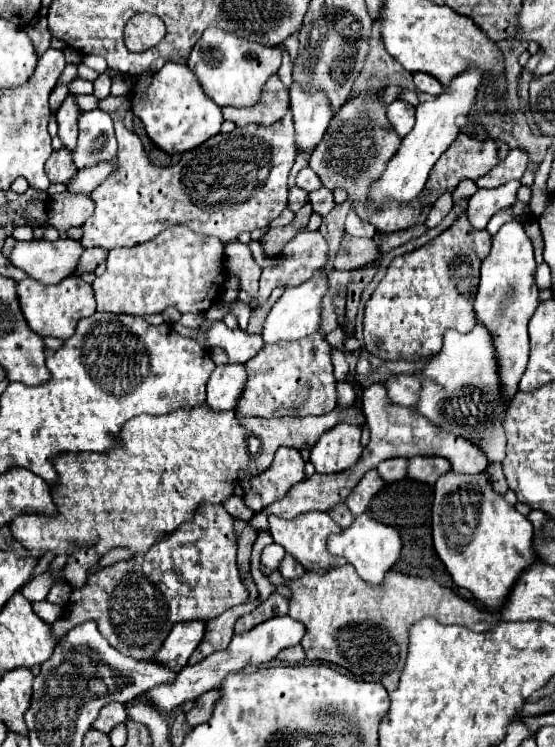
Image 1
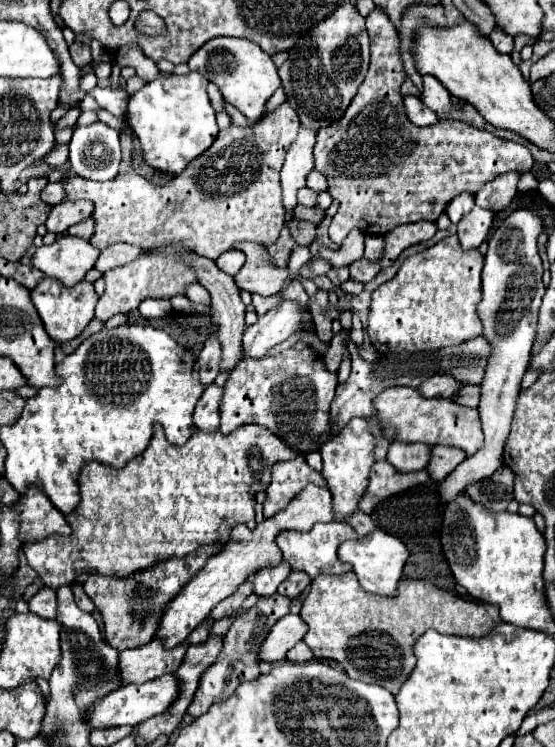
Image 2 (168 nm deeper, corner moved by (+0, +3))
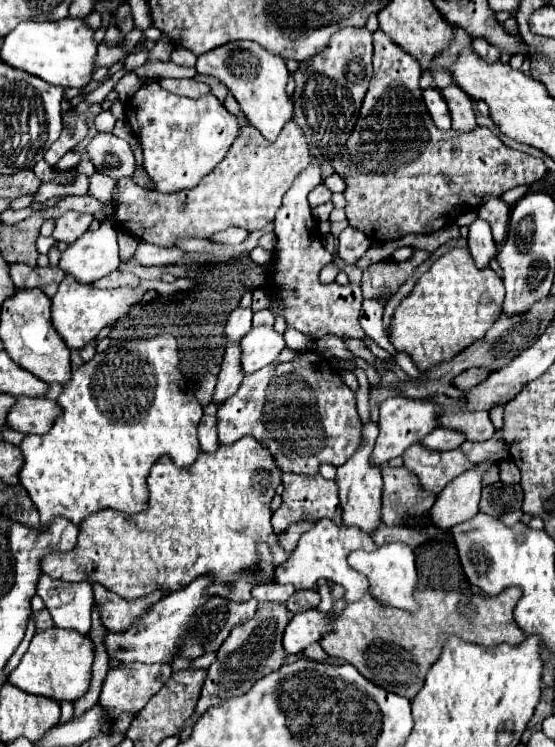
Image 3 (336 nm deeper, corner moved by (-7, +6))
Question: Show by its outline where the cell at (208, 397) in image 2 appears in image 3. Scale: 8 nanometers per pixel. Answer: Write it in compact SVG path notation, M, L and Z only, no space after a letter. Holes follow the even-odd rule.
M203 415L201 423L199 423L199 443L201 443L201 449L207 453L211 453L219 447L217 417L215 415Z

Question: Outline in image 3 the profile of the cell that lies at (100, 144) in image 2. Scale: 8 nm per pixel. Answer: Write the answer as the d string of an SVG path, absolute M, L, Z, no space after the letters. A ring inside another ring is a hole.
M97 133L85 151L95 169L113 179L133 175L135 171L135 157L129 143L113 133Z

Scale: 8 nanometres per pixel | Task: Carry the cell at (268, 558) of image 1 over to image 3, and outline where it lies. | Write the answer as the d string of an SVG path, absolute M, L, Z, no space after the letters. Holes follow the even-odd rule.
M259 583L253 587L251 595L257 601L279 601L279 603L287 603L287 599L293 595L295 587L293 585L279 585L279 583Z

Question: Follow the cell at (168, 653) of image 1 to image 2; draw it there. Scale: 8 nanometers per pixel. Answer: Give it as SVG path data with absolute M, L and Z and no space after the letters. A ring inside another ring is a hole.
M160 640L148 642L148 646L122 650L118 668L124 684L148 682L152 678L160 678L164 674L172 674L186 654L186 646L180 644L174 650L164 650Z

